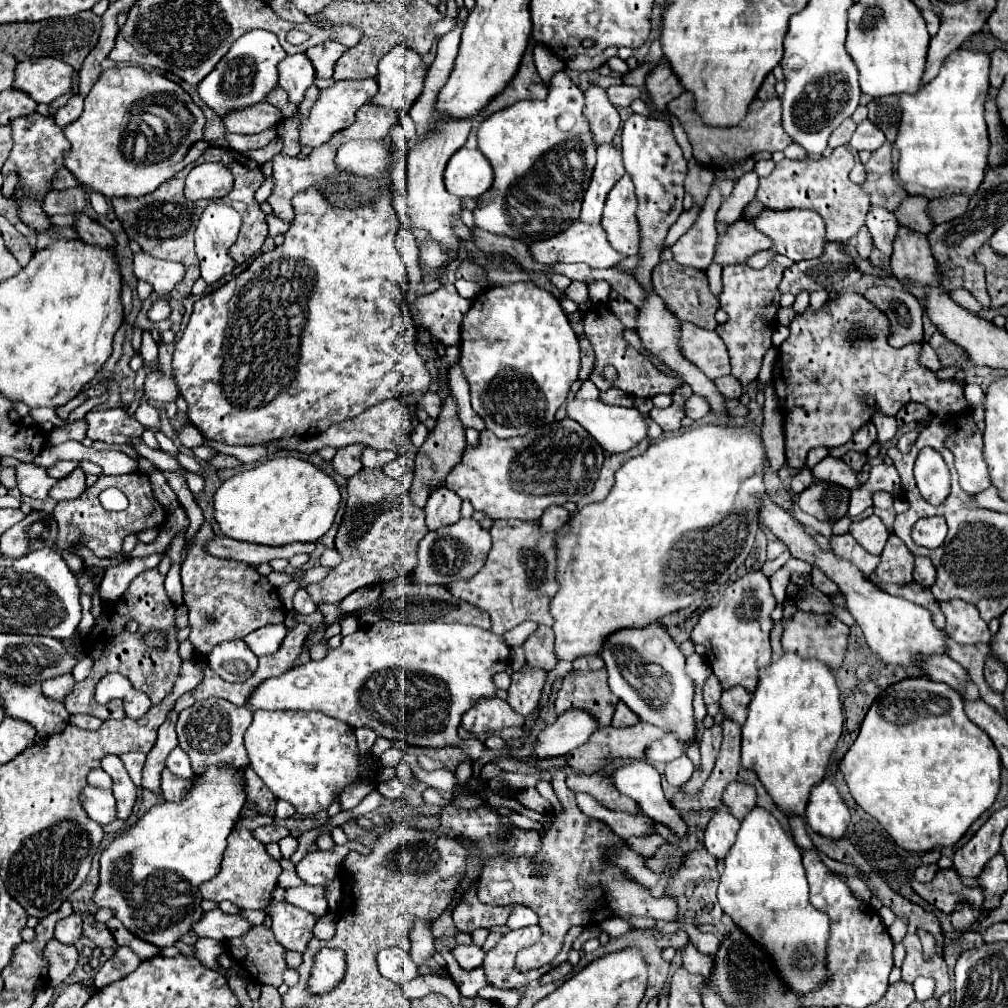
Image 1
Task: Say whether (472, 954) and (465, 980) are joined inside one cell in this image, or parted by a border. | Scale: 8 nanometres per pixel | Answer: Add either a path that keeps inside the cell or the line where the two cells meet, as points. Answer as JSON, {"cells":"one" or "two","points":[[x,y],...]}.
{"cells":"two","points":[[451,950],[454,959],[456,959],[458,965],[462,966],[462,969],[471,971],[481,966]]}

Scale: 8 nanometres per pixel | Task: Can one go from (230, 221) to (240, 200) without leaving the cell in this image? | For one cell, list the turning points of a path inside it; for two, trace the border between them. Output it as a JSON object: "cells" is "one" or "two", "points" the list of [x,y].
{"cells":"two","points":[[219,201],[238,211],[242,220],[237,242],[231,248],[231,256],[236,260],[237,266]]}

